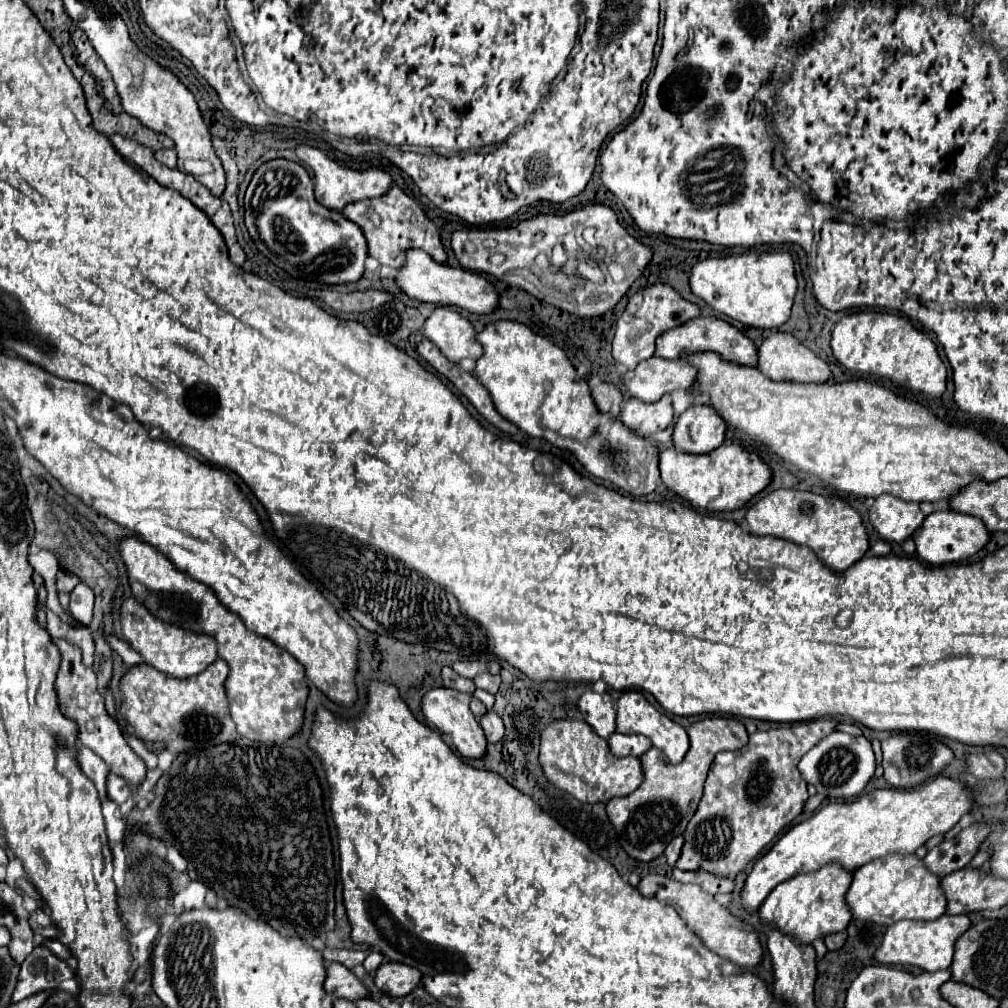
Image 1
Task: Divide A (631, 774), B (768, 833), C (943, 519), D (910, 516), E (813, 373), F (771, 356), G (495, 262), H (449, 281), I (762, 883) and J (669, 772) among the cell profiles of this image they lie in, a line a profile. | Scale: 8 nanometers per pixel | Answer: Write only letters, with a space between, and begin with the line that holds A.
A
B
C
D
E F
G
H
I
J

